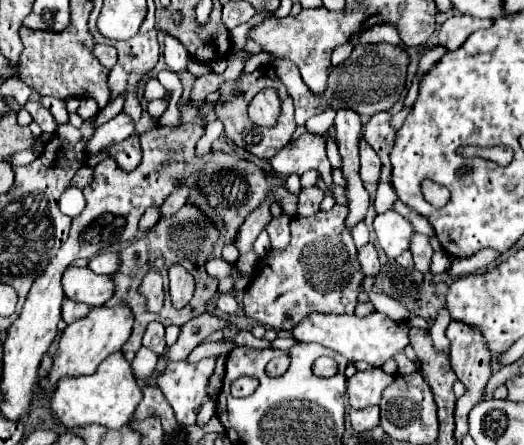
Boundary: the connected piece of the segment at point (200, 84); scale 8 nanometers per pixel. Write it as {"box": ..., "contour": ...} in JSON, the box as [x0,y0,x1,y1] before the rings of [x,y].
{"box":[190,72,224,104],"contour":[[[214,72],[200,76],[200,78],[194,82],[194,88],[192,88],[192,94],[190,94],[192,102],[202,104],[202,100],[206,100],[206,96],[208,96],[208,94],[216,92],[216,90],[218,90],[218,86],[220,86],[222,82],[224,82],[224,76],[214,74]]]}

